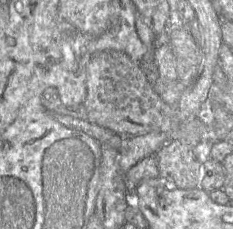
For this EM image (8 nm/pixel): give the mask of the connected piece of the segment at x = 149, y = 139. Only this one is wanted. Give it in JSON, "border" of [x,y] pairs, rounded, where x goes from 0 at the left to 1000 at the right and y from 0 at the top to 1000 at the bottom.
{"border":[[[687,576],[528,603],[524,642],[506,672],[506,712],[524,755],[536,760],[605,694],[661,677],[712,620],[721,620],[721,598]]]}

